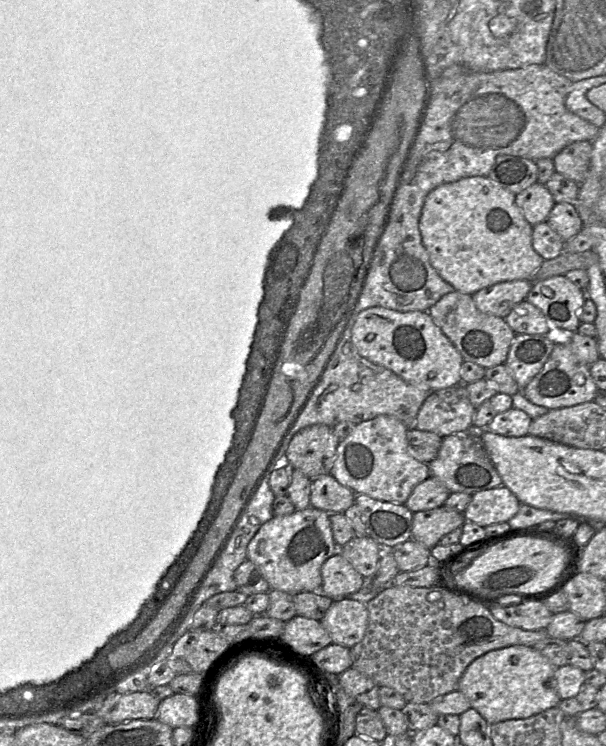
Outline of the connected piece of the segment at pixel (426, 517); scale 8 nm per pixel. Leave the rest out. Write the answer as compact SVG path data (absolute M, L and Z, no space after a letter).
M441 506L413 513L412 539L431 549L451 531L466 522L464 514Z

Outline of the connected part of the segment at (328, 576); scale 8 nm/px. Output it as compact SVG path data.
M339 552L323 563L321 577L320 591L332 600L343 599L364 587L364 577Z

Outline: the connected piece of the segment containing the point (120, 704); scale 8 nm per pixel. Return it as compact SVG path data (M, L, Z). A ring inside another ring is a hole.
M134 692L109 696L97 715L107 724L118 724L132 719L152 719L156 717L159 704L149 692Z

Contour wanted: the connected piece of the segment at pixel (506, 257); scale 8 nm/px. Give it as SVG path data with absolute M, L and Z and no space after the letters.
M473 176L446 183L426 197L419 229L430 263L454 289L473 295L483 288L506 281L532 280L544 259L532 247L533 227L515 203L516 195L487 176Z

